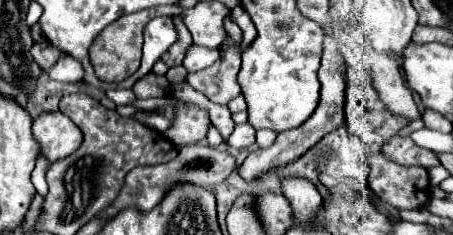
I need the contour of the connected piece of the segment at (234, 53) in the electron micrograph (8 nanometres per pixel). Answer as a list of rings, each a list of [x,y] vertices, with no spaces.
[[[226,40],[222,44],[220,60],[216,64],[212,64],[210,68],[206,68],[202,72],[186,76],[186,82],[192,88],[202,92],[210,102],[216,102],[216,104],[228,104],[232,98],[242,94],[240,84],[236,82],[242,50],[230,48],[228,42],[230,40]]]

